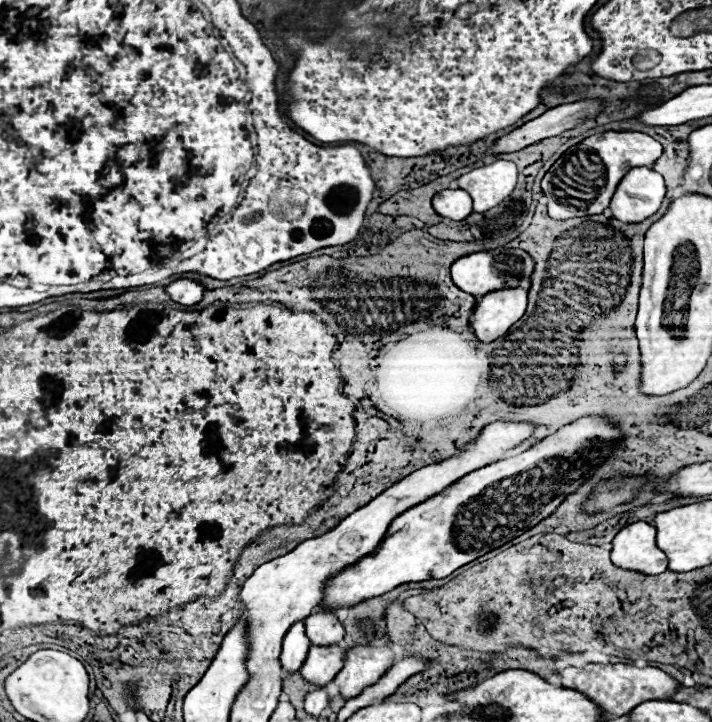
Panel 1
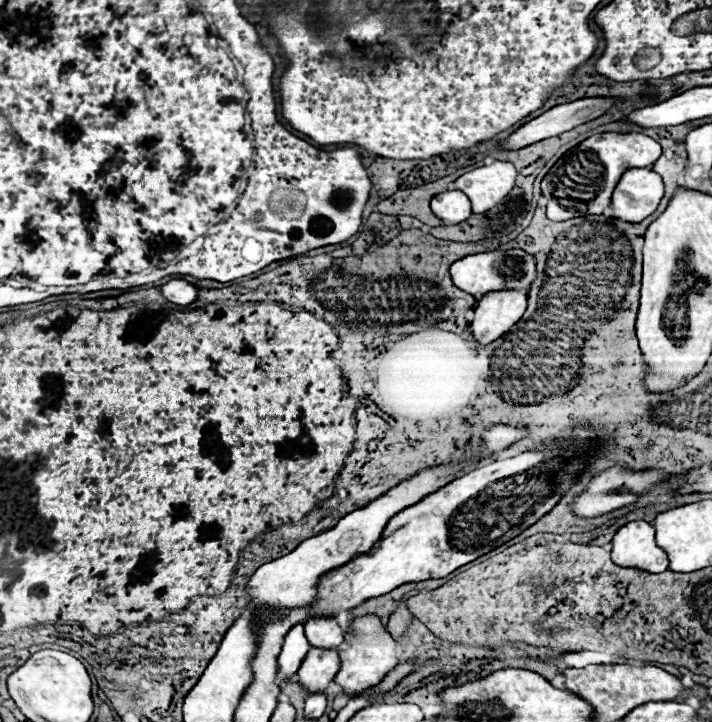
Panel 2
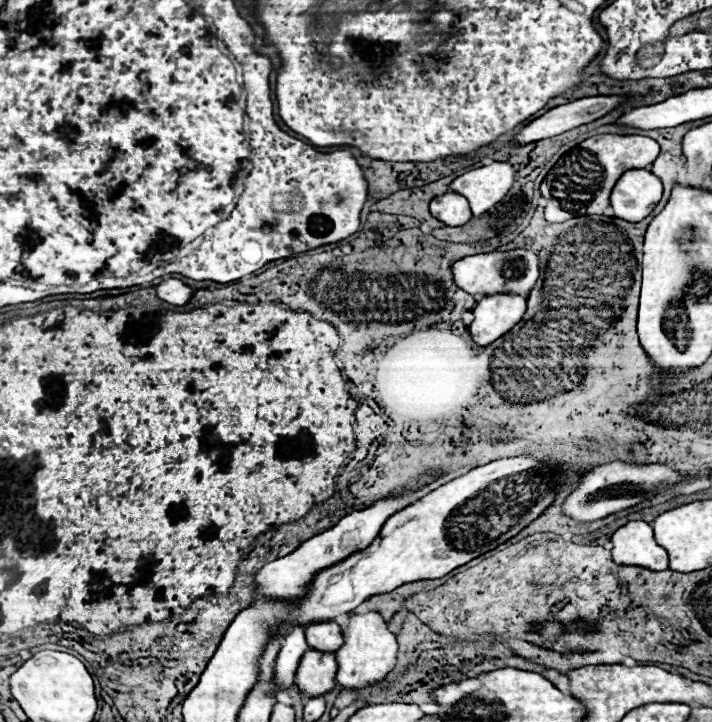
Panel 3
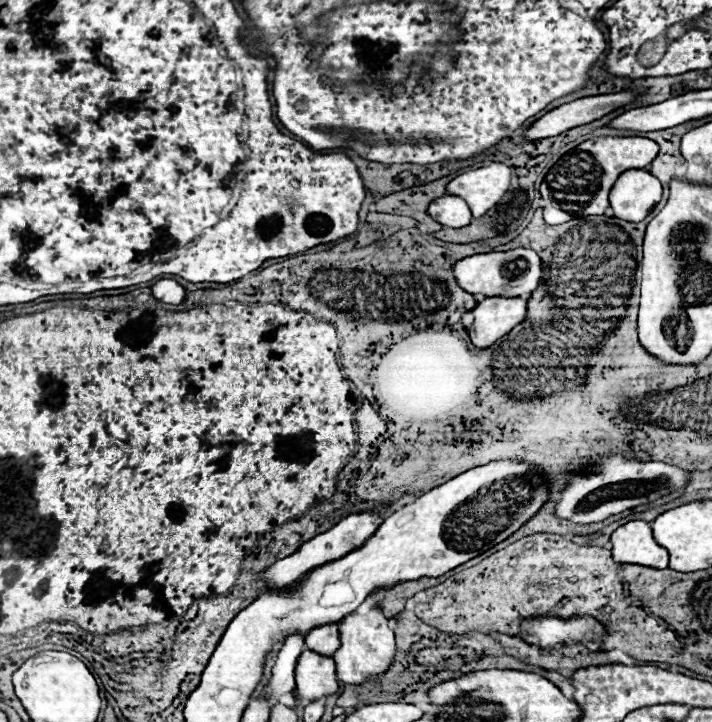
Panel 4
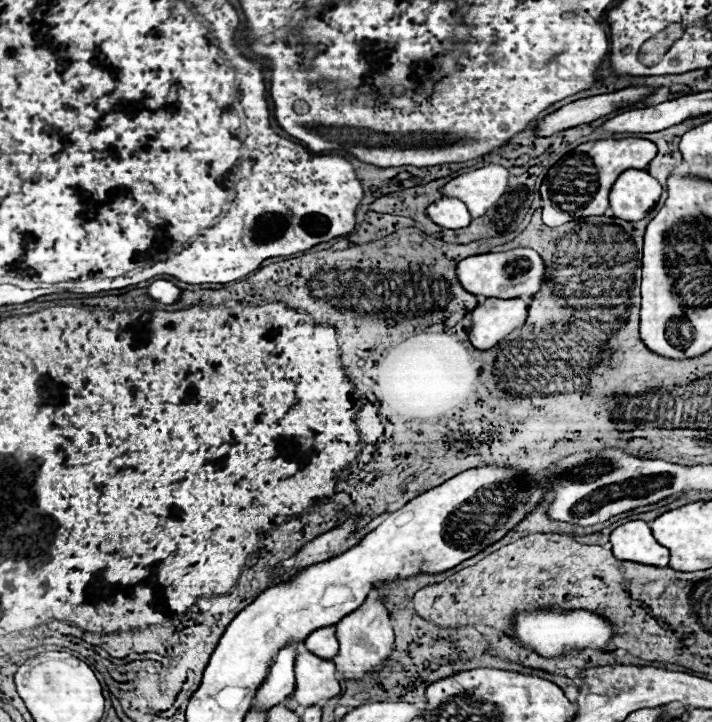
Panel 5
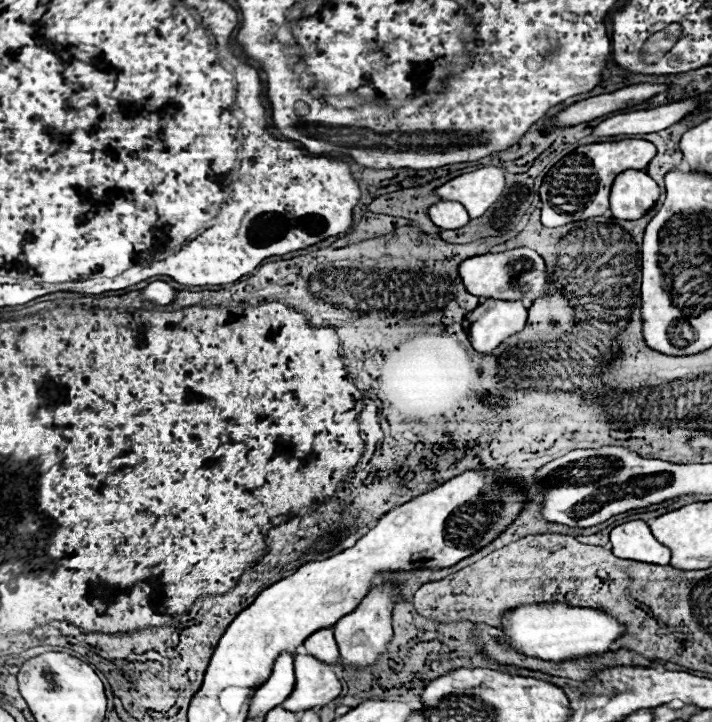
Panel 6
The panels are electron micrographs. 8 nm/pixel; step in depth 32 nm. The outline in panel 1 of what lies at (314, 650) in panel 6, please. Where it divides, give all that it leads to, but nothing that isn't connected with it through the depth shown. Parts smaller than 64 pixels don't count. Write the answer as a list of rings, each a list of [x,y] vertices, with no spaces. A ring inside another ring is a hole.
[[[320,610],[310,614],[306,620],[306,636],[310,638],[312,644],[340,644],[344,638],[344,628],[336,618],[336,612]]]

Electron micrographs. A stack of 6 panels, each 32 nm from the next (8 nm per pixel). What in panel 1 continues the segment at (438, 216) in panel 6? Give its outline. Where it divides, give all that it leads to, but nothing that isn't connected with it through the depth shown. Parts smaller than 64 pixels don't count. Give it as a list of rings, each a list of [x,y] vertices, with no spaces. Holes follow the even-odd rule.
[[[442,190],[432,198],[432,208],[438,216],[452,222],[466,220],[472,214],[472,198],[464,190]]]

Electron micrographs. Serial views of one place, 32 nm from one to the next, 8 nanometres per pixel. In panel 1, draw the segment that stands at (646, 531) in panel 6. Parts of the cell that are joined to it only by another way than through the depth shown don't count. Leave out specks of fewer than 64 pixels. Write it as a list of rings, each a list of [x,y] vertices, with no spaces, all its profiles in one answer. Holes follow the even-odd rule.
[[[648,522],[624,526],[614,536],[612,544],[612,562],[624,570],[636,570],[650,576],[668,570],[668,560],[656,546],[656,528]]]

